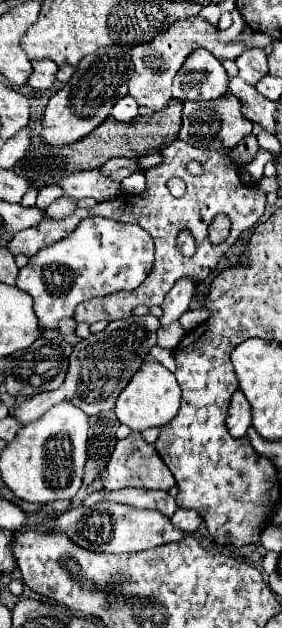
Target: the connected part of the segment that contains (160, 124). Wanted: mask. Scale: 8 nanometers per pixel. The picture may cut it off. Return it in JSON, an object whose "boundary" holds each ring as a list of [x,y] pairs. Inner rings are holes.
{"boundary":[[[172,100],[172,106],[154,112],[150,116],[138,116],[132,122],[118,122],[112,116],[104,120],[104,126],[100,130],[92,130],[88,138],[82,138],[80,142],[74,142],[72,146],[30,146],[26,156],[16,164],[16,174],[26,178],[26,180],[36,180],[38,186],[44,184],[56,184],[68,174],[100,168],[106,164],[110,158],[140,158],[158,152],[164,146],[170,146],[180,132],[180,122],[182,122],[182,102]]]}

